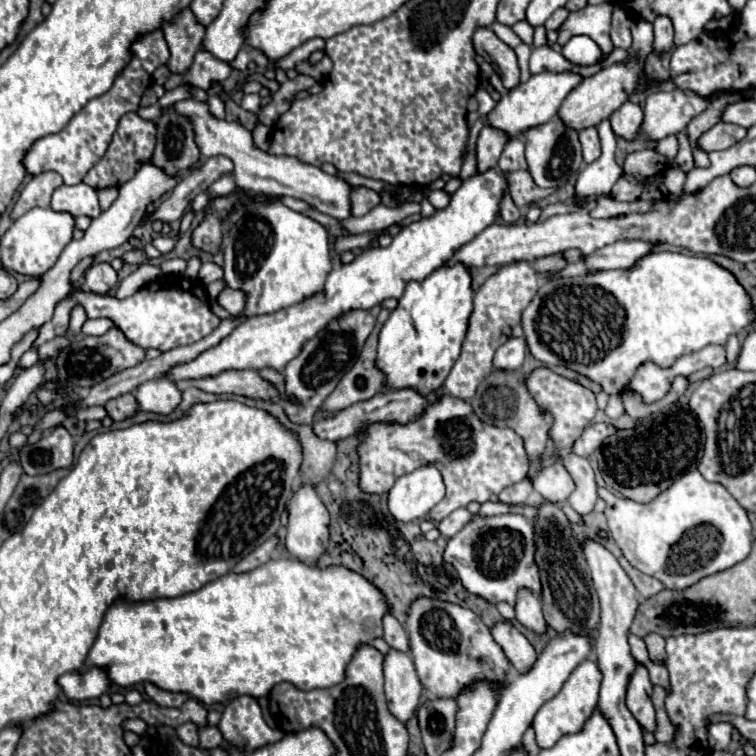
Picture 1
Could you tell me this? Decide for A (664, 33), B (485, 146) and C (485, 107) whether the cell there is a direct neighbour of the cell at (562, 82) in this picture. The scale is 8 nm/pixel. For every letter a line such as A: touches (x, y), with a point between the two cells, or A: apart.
A: apart
B: touches (498, 128)
C: touches (491, 110)

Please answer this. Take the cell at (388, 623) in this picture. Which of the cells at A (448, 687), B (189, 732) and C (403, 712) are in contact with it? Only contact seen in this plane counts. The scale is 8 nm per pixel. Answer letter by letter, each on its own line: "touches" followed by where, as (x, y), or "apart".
A: touches (407, 637)
B: apart
C: touches (398, 649)

